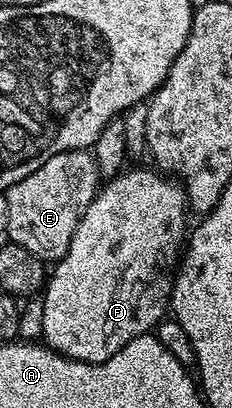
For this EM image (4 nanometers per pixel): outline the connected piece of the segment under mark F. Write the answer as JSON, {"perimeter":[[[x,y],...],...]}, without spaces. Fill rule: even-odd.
{"perimeter":[[[132,168],[121,171],[119,174],[111,177],[97,191],[95,198],[90,202],[86,214],[78,222],[78,230],[74,230],[74,238],[70,238],[70,250],[60,260],[55,261],[53,270],[47,277],[46,283],[42,289],[42,299],[44,309],[42,310],[42,340],[48,347],[59,352],[61,356],[68,356],[71,360],[85,360],[88,364],[101,364],[106,362],[126,342],[130,342],[139,336],[147,336],[155,329],[161,320],[165,319],[166,313],[170,308],[172,298],[172,281],[176,275],[178,261],[182,256],[182,245],[186,240],[186,228],[184,232],[184,208],[186,209],[186,193],[179,183],[171,175],[165,174],[159,170],[148,168]]]}

